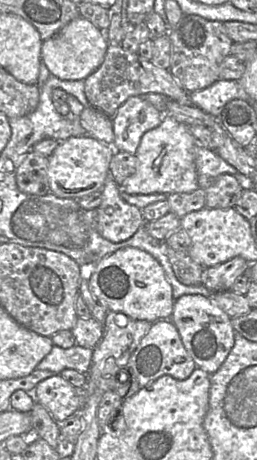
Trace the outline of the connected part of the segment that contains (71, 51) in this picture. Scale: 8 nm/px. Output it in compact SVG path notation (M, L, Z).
M80 16L68 23L54 36L43 41L41 60L51 75L61 80L85 80L103 63L108 45L105 32Z

